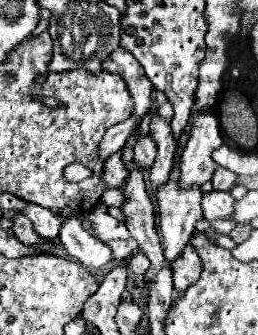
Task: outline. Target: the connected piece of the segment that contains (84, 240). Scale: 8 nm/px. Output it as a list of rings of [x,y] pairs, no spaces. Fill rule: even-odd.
[[[70,216],[64,220],[60,240],[66,252],[86,268],[102,268],[112,260],[110,248],[82,228],[80,216]]]

